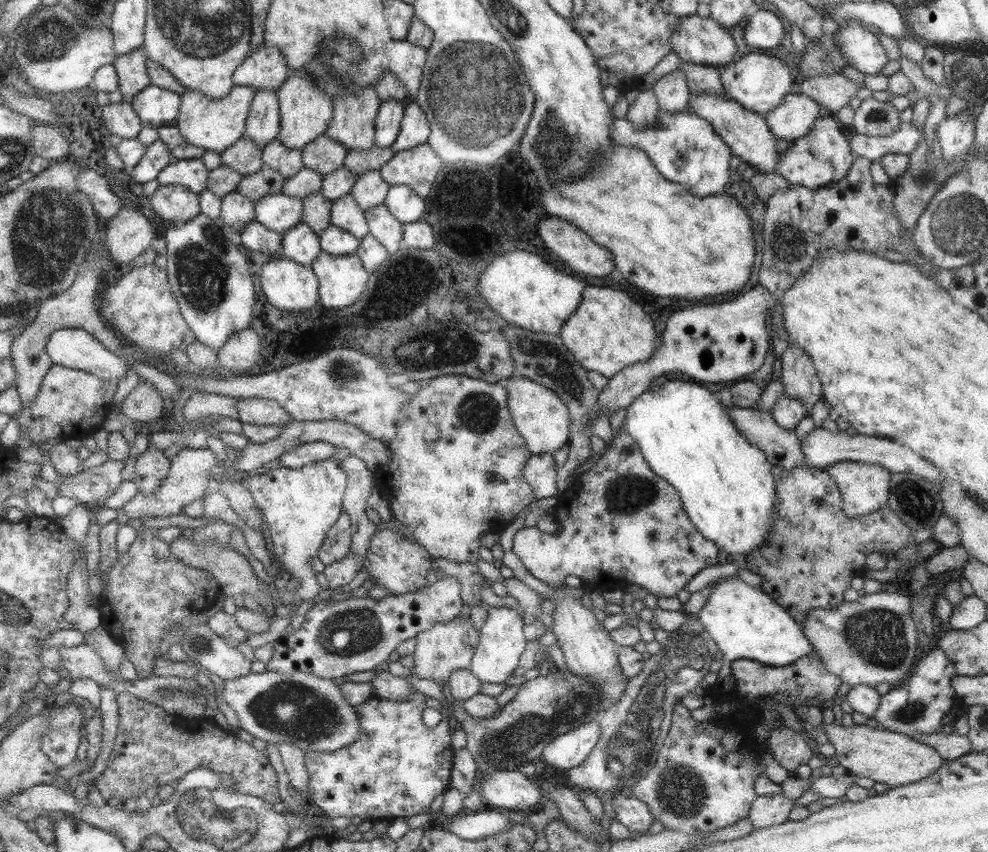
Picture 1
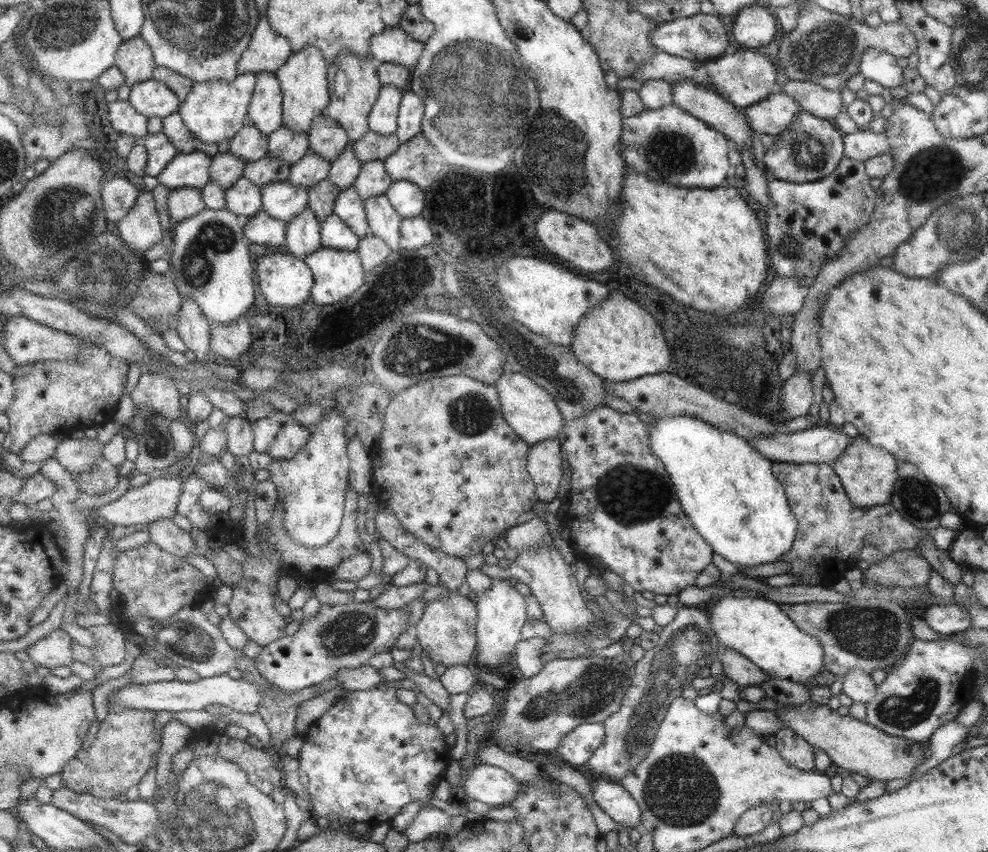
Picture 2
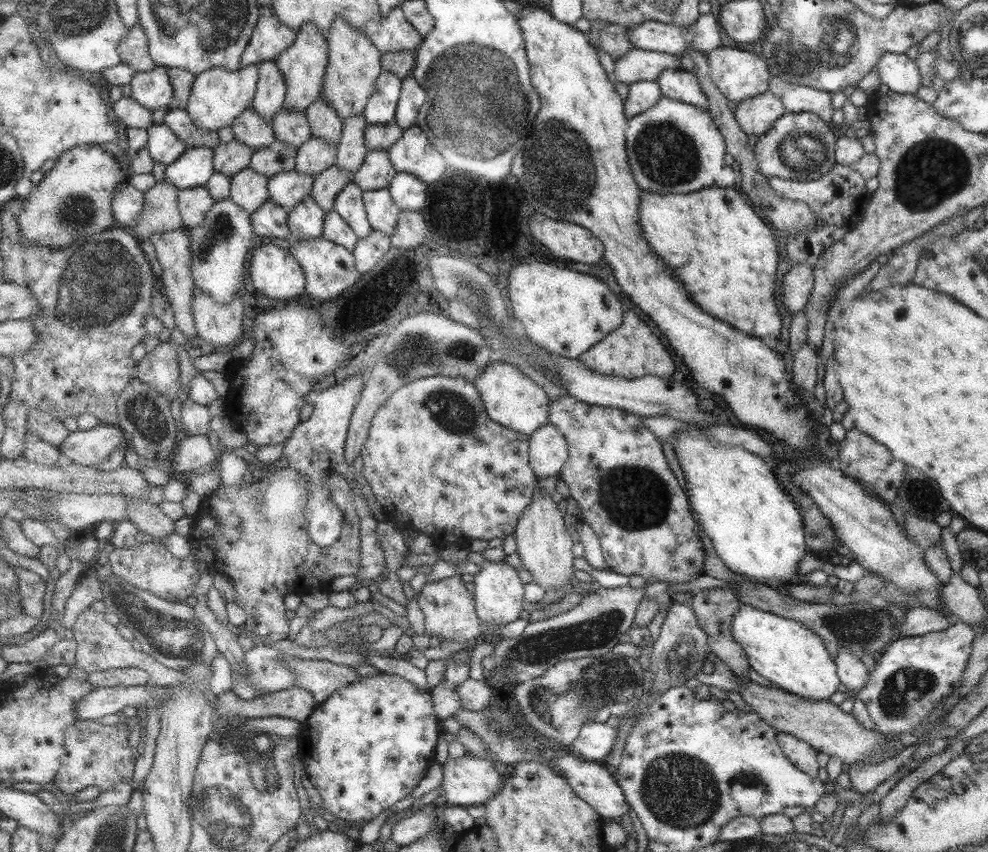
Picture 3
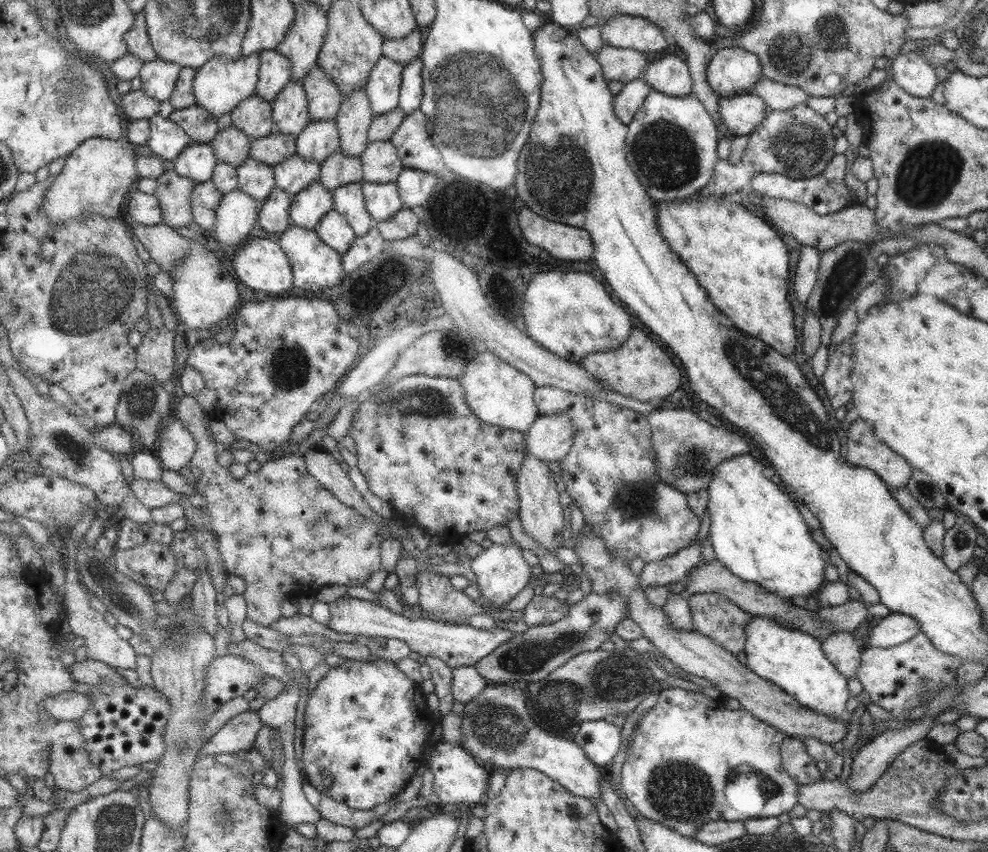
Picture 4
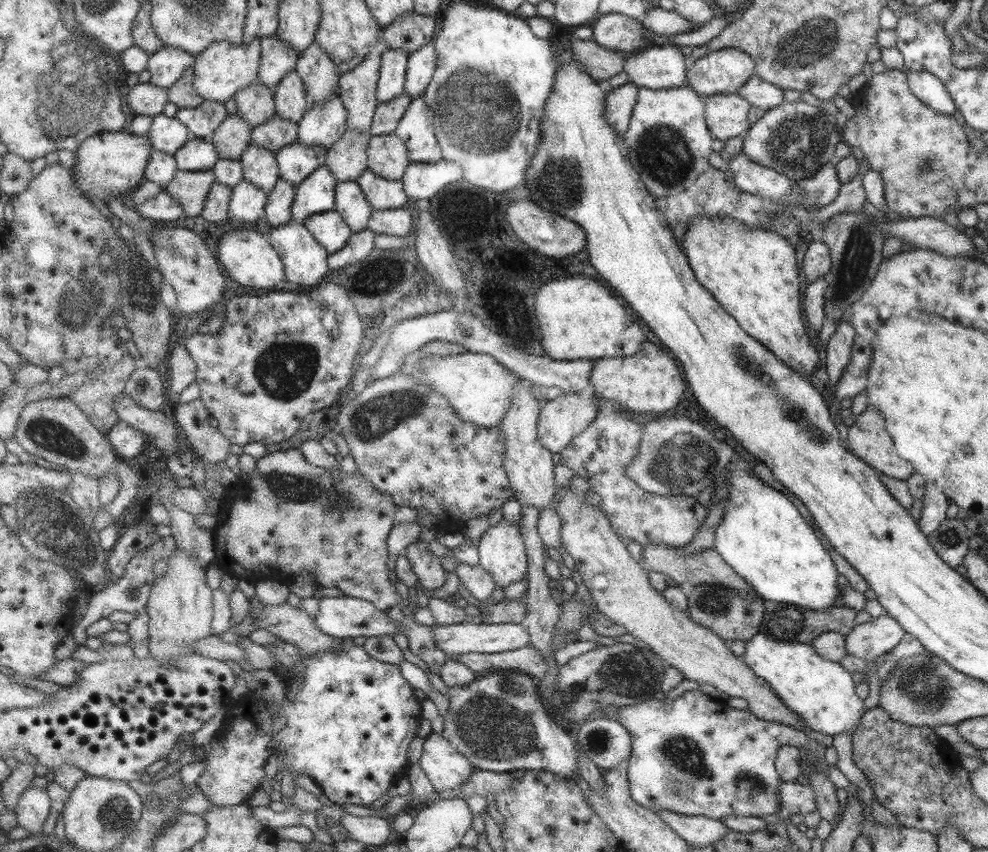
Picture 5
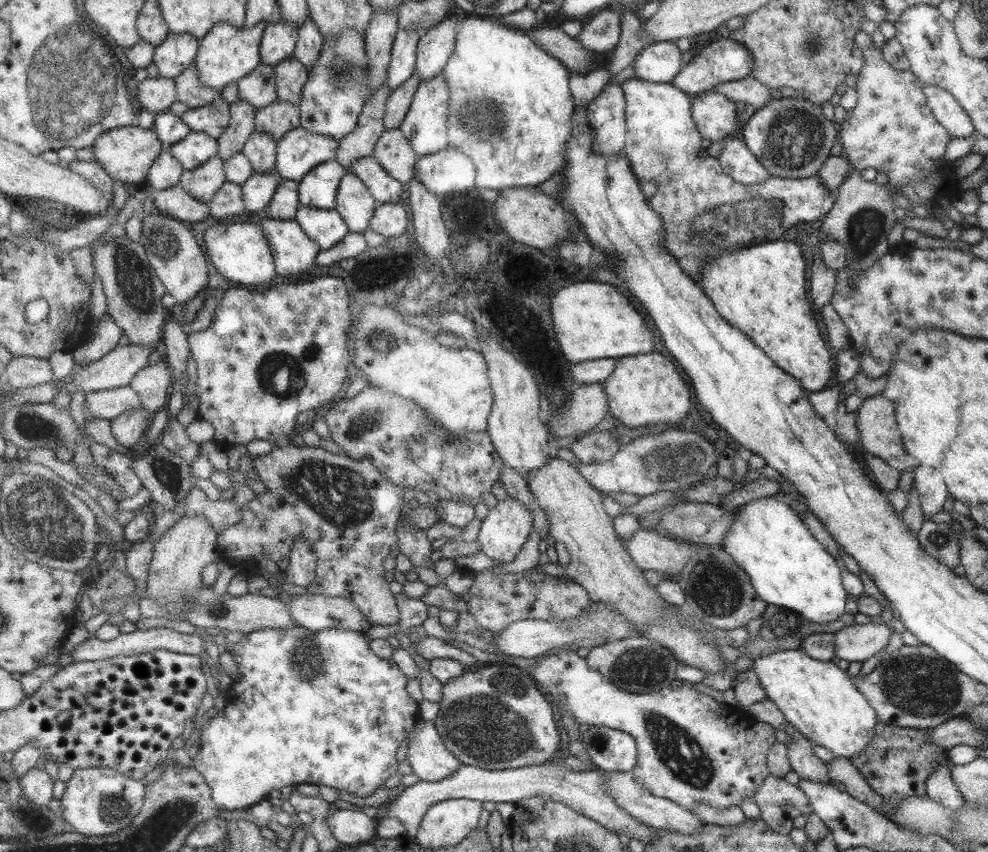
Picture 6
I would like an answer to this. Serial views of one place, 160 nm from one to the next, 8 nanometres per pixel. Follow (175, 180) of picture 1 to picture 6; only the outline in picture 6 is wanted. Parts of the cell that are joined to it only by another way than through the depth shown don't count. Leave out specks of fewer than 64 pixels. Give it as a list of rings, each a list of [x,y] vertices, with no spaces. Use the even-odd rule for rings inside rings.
[[[191,131],[185,140],[177,142],[168,150],[183,164],[185,170],[193,170],[203,166],[213,156],[218,156],[219,142],[209,134]]]

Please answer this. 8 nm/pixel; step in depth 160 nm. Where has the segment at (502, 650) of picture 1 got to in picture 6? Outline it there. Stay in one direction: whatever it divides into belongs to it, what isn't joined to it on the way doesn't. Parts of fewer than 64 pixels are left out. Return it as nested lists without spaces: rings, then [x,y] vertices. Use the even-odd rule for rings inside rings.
[[[507,495],[503,500],[497,501],[493,508],[488,510],[480,522],[476,542],[480,544],[480,551],[497,562],[503,564],[511,562],[520,546],[527,540],[527,535],[533,529],[533,514],[523,503],[517,502]]]

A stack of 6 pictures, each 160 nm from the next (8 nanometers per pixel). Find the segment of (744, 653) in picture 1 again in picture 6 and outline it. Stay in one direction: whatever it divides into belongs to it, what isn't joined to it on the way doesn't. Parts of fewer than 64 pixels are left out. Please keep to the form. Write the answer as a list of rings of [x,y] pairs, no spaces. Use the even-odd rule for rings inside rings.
[[[796,649],[763,655],[753,661],[751,670],[757,675],[766,699],[775,704],[785,720],[810,741],[811,746],[823,746],[834,758],[851,760],[859,755],[874,737],[875,712],[874,708],[865,702],[865,696],[857,692],[858,688],[853,688],[853,682],[849,682],[845,672],[841,672],[841,667],[837,661],[811,659],[806,652]]]

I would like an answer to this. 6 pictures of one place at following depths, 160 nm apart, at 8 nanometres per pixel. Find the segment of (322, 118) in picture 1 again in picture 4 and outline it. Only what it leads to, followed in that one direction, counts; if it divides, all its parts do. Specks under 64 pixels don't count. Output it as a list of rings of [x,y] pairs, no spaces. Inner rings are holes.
[[[301,1],[289,32],[276,50],[291,59],[293,81],[303,82],[306,74],[318,64],[319,53],[326,41],[328,12],[313,1]]]

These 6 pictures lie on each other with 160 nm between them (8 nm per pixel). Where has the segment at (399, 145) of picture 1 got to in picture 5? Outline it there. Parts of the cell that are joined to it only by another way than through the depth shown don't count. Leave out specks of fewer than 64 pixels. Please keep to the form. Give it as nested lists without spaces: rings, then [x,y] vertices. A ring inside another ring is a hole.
[[[433,42],[424,44],[421,48],[415,50],[414,53],[408,53],[403,93],[408,94],[410,100],[419,97],[424,92],[427,84],[429,84],[429,81],[431,80],[435,67],[436,52]]]

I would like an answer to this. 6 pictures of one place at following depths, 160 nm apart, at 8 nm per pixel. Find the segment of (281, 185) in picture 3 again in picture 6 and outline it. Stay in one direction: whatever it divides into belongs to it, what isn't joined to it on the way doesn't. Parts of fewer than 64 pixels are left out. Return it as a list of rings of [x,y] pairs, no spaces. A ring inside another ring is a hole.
[[[301,126],[278,142],[277,172],[282,179],[301,181],[317,166],[336,160],[340,140],[313,134]]]

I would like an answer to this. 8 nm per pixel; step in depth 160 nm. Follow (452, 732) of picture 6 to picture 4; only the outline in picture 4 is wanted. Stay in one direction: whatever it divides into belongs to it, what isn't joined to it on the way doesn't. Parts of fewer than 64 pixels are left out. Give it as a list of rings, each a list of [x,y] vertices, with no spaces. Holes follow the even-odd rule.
[[[514,684],[486,686],[477,698],[463,706],[460,723],[459,745],[481,766],[501,769],[503,772],[530,767],[550,776],[572,795],[601,800],[601,775],[598,768],[586,758],[578,743],[567,738],[553,738],[535,724],[525,708],[523,692],[515,688]]]

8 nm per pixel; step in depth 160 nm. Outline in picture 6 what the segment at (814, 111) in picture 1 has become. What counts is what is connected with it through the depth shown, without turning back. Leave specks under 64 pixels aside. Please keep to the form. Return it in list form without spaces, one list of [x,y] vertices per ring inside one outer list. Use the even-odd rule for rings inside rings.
[[[707,89],[706,92],[692,96],[691,115],[702,138],[715,143],[737,128],[736,106],[724,94]]]

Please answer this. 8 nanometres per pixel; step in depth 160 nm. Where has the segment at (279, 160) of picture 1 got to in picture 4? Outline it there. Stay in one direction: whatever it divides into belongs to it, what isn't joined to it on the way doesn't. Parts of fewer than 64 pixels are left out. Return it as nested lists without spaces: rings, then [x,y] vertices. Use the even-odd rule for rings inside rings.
[[[291,81],[274,103],[275,131],[299,137],[310,120],[310,100],[304,83]]]

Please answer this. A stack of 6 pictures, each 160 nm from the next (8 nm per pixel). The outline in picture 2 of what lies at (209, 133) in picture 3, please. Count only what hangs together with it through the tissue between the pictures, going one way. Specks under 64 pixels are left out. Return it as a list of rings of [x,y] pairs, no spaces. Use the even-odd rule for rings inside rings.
[[[177,111],[164,118],[164,132],[181,154],[205,152],[214,158],[219,153],[219,144],[205,143],[186,125],[182,114]]]

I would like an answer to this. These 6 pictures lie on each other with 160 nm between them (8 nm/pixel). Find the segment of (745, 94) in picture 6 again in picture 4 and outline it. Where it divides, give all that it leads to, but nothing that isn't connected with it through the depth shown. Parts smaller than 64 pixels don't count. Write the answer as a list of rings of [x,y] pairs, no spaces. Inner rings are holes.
[[[762,78],[755,84],[752,94],[763,99],[771,111],[787,110],[798,104],[805,104],[807,94],[797,86],[787,86],[783,83],[773,82]]]

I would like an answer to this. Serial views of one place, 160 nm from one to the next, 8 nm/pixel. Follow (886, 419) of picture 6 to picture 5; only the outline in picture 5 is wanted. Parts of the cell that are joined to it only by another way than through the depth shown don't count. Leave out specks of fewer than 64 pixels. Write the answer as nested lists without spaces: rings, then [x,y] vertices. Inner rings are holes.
[[[867,407],[856,416],[854,424],[846,432],[848,449],[863,462],[870,463],[879,473],[905,480],[914,472],[914,466],[897,453],[885,427],[882,414],[873,407]]]

